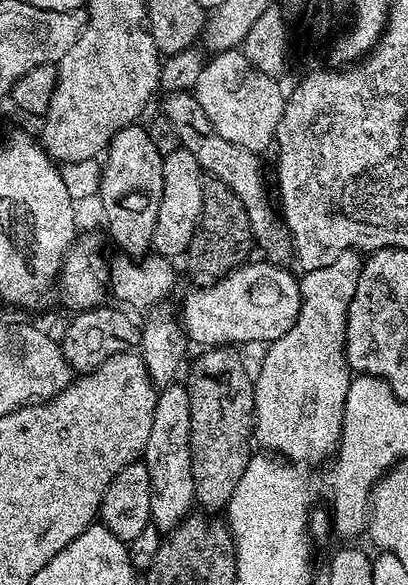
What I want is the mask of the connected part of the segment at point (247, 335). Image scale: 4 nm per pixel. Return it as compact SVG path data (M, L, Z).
M267 259L249 260L239 265L234 271L226 274L221 281L215 281L212 285L189 288L189 293L184 297L184 317L182 324L188 340L193 346L199 347L228 347L232 341L264 341L271 343L282 339L300 314L302 307L302 295L300 294L300 282L297 274L287 273L284 267Z

